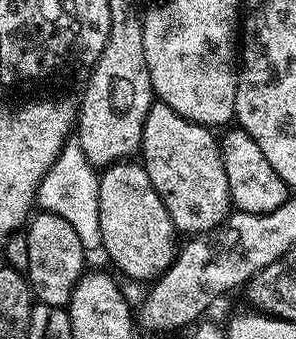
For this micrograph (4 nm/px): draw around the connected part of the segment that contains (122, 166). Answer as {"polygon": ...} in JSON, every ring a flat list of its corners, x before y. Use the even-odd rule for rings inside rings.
{"polygon":[[122,159,100,170,97,183,99,191,99,231,101,249,113,260,113,265,133,281,152,282,173,266,178,242,173,242,175,230,163,199,151,187,145,166,133,159]]}

